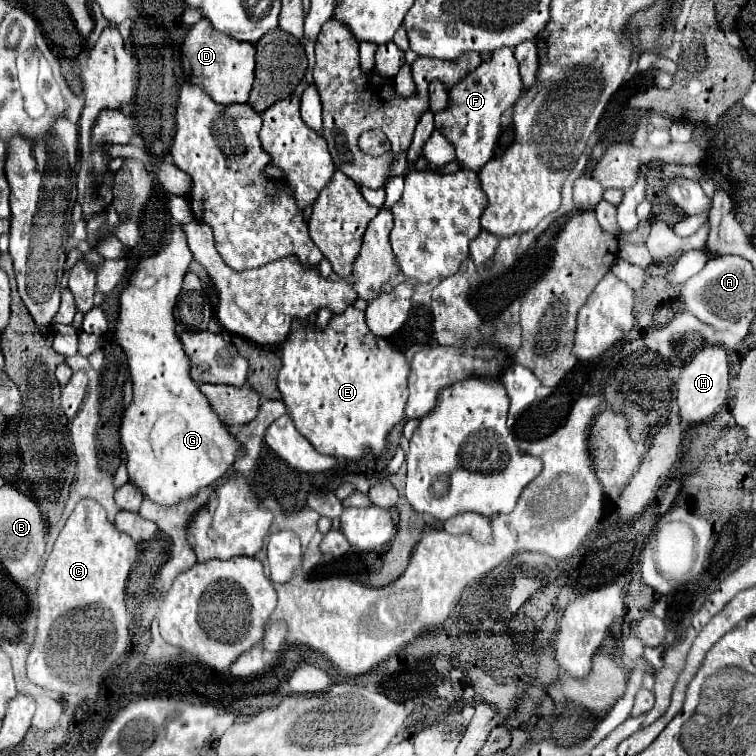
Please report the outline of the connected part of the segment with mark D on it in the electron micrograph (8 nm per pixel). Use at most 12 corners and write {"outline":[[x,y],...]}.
{"outline":[[202,19],[182,43],[186,81],[220,105],[246,103],[254,45]]}

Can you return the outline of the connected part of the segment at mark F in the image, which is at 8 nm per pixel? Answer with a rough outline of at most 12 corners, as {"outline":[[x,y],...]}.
{"outline":[[512,49],[450,89],[436,129],[460,167],[492,157],[500,115],[522,93]]}

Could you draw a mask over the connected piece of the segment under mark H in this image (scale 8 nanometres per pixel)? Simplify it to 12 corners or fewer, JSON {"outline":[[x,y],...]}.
{"outline":[[722,345],[702,347],[676,383],[680,417],[716,415],[728,393]]}

